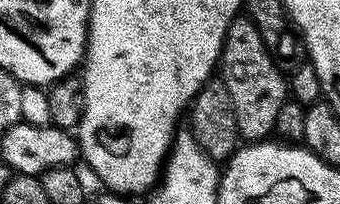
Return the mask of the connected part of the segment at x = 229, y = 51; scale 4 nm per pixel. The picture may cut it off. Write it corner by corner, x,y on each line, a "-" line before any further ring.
237,17
229,25
223,42
221,78
225,89
229,89
229,101
233,101
240,136
247,141
266,140
275,130
281,105
289,98
289,83
251,19

